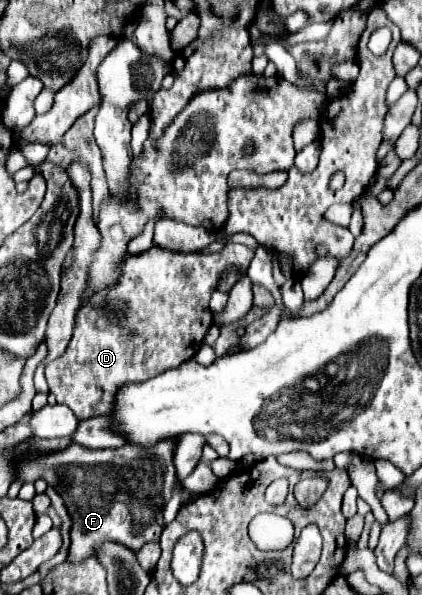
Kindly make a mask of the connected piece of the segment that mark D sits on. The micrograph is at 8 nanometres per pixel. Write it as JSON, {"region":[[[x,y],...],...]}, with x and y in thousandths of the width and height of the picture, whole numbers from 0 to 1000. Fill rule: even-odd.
{"region":[[[536,410],[507,427],[431,427],[360,413],[327,430],[303,430],[280,481],[246,487],[242,494],[223,494],[223,501],[180,528],[175,561],[156,592],[133,602],[123,615],[109,615],[109,639],[118,659],[133,666],[133,676],[156,679],[180,703],[246,699],[261,692],[261,682],[270,679],[270,655],[280,655],[289,642],[341,642],[346,635],[427,615],[441,602],[455,602],[502,548],[493,508],[521,461],[550,444],[583,457],[597,434],[602,417],[573,410]]]}

